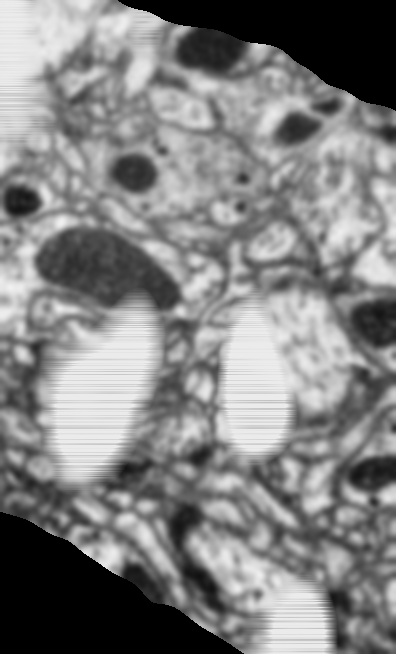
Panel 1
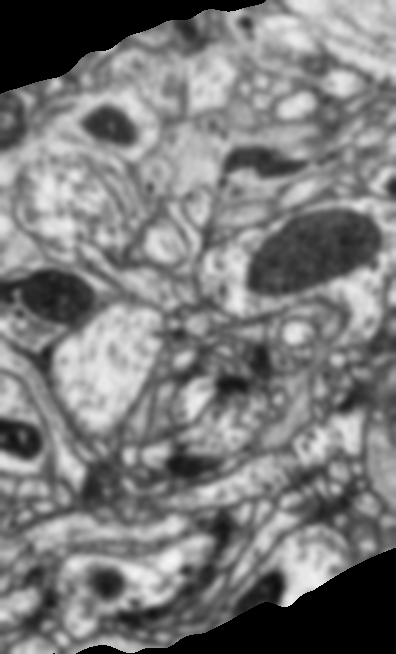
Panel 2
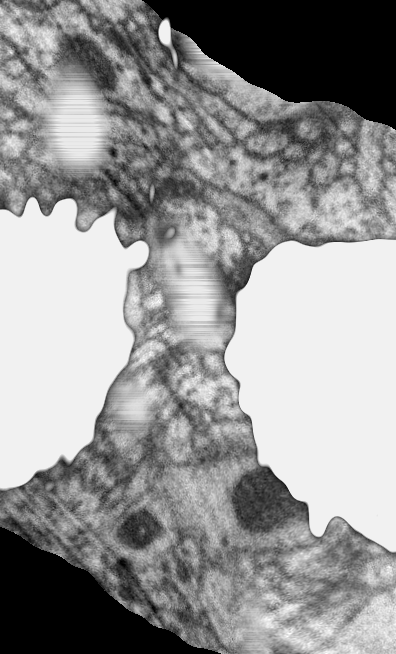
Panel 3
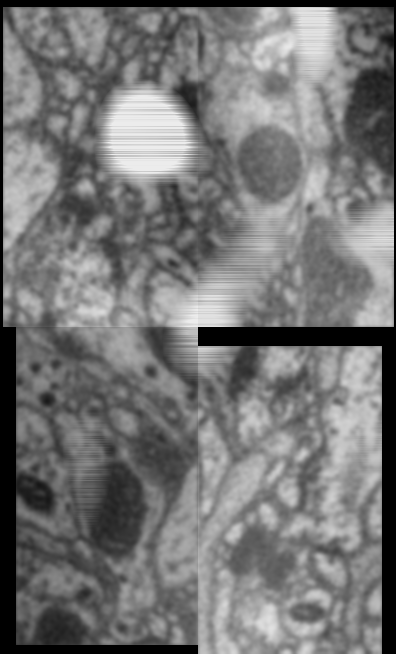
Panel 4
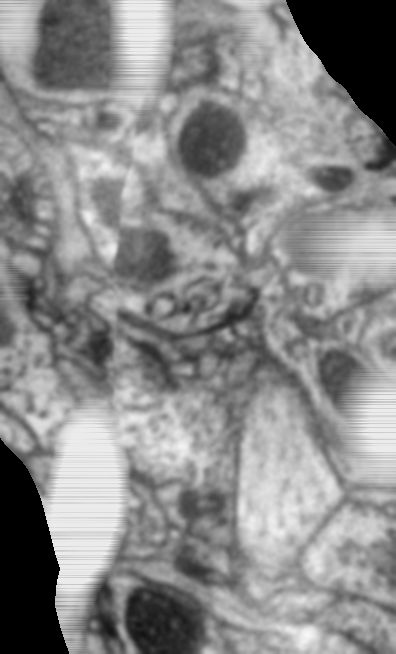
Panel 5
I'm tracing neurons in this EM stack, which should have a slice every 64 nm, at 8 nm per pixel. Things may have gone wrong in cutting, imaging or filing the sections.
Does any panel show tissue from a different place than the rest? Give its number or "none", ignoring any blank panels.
none

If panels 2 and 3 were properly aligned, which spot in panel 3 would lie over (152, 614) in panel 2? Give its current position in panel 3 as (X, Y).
(125, 47)

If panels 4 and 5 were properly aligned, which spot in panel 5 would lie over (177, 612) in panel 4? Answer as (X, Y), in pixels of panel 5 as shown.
(242, 351)

